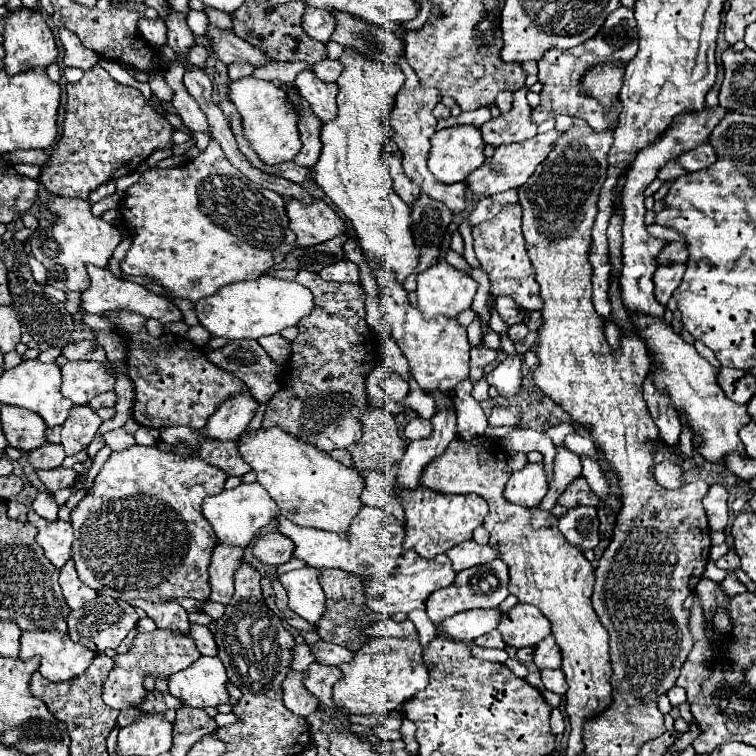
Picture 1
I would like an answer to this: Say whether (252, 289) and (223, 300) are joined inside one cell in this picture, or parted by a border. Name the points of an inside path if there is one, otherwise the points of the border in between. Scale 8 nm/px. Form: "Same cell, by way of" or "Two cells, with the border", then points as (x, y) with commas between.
Same cell, by way of (237, 299)

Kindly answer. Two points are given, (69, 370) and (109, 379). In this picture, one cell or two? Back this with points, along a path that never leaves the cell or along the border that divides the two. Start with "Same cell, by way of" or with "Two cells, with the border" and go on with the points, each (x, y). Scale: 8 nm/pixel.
Same cell, by way of (108, 378)

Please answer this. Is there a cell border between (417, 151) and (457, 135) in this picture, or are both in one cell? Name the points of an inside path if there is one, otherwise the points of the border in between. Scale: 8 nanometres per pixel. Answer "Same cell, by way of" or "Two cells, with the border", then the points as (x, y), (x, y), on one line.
Two cells, with the border (437, 131), (430, 139), (431, 149), (427, 156), (429, 170), (443, 184), (466, 183)

